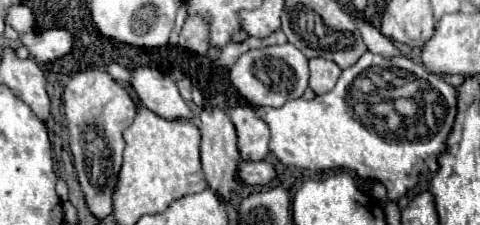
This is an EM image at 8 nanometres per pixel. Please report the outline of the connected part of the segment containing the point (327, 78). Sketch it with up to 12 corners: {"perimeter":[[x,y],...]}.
{"perimeter":[[324,57],[310,59],[310,89],[332,89],[342,69]]}

